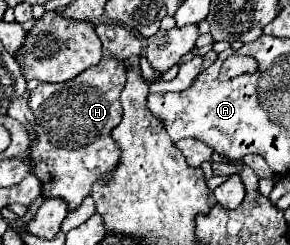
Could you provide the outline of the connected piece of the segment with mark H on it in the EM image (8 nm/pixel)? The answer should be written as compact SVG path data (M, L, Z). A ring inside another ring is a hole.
M103 57L101 63L83 71L67 83L39 83L29 93L29 109L37 119L37 145L31 149L35 175L43 183L43 197L61 197L69 209L81 205L91 185L105 177L119 161L119 149L111 139L113 127L121 121L119 93L125 85L125 67Z

